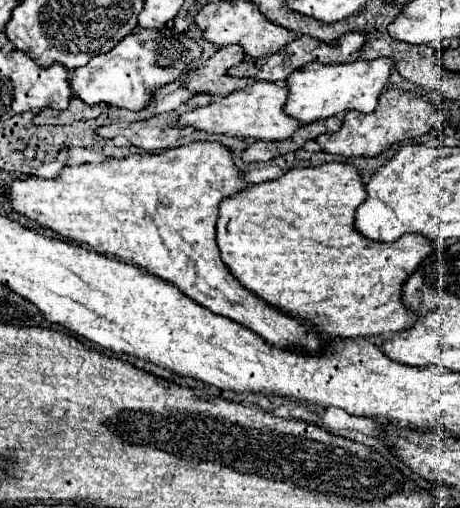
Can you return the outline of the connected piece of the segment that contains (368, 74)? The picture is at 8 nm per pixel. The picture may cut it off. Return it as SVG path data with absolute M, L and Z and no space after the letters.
M377 58L377 60L361 60L351 64L305 64L289 74L285 80L287 86L287 102L283 106L285 114L295 118L299 124L311 124L317 120L325 120L329 116L339 116L349 110L357 110L363 114L371 114L377 108L377 98L383 92L389 72L393 70L393 60Z

